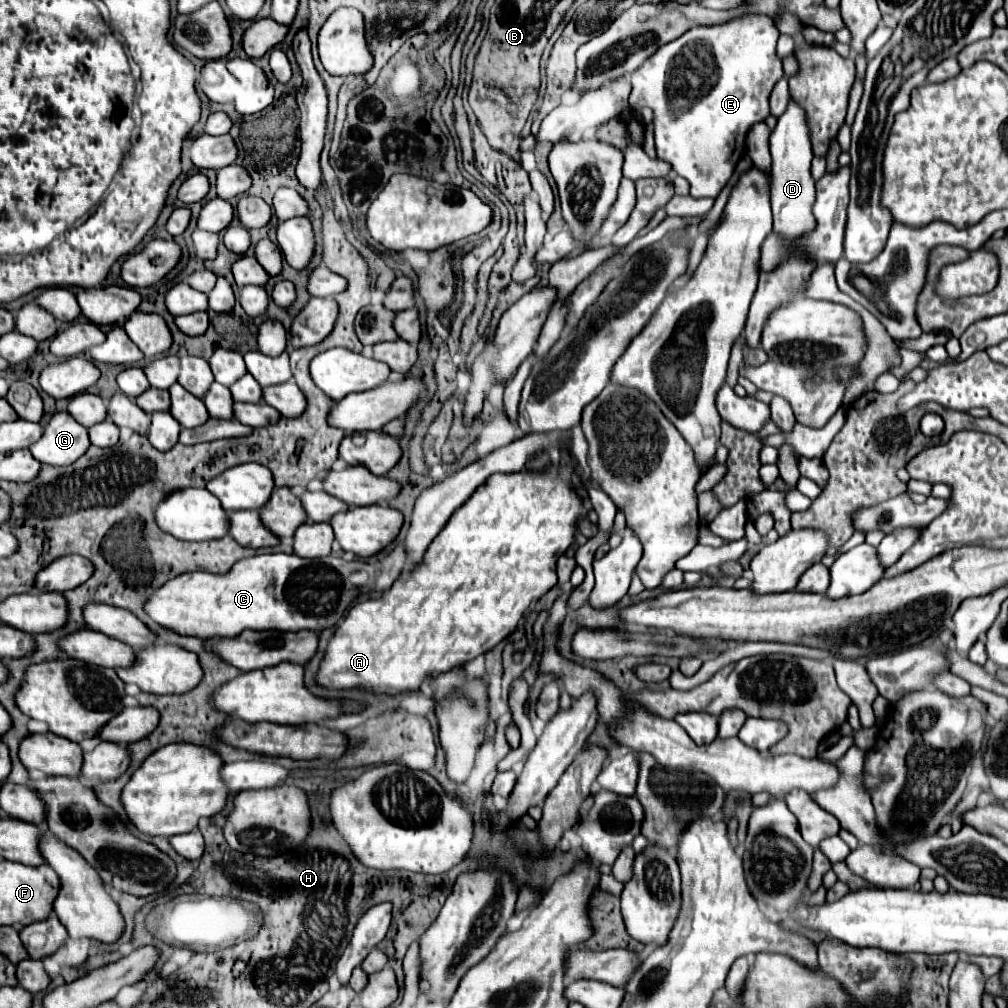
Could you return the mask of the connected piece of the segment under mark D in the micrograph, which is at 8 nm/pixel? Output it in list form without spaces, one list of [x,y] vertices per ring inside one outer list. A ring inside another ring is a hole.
[[[794,101],[788,105],[782,117],[770,135],[770,151],[772,151],[772,213],[774,213],[774,233],[778,233],[784,241],[796,241],[798,237],[814,231],[816,219],[812,215],[812,205],[816,199],[814,179],[810,175],[812,147],[810,135],[806,127],[804,109]]]

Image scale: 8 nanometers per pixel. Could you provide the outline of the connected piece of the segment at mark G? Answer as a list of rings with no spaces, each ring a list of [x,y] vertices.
[[[64,411],[52,417],[42,439],[30,447],[30,453],[34,453],[34,457],[46,465],[64,467],[80,459],[88,447],[88,429]]]

